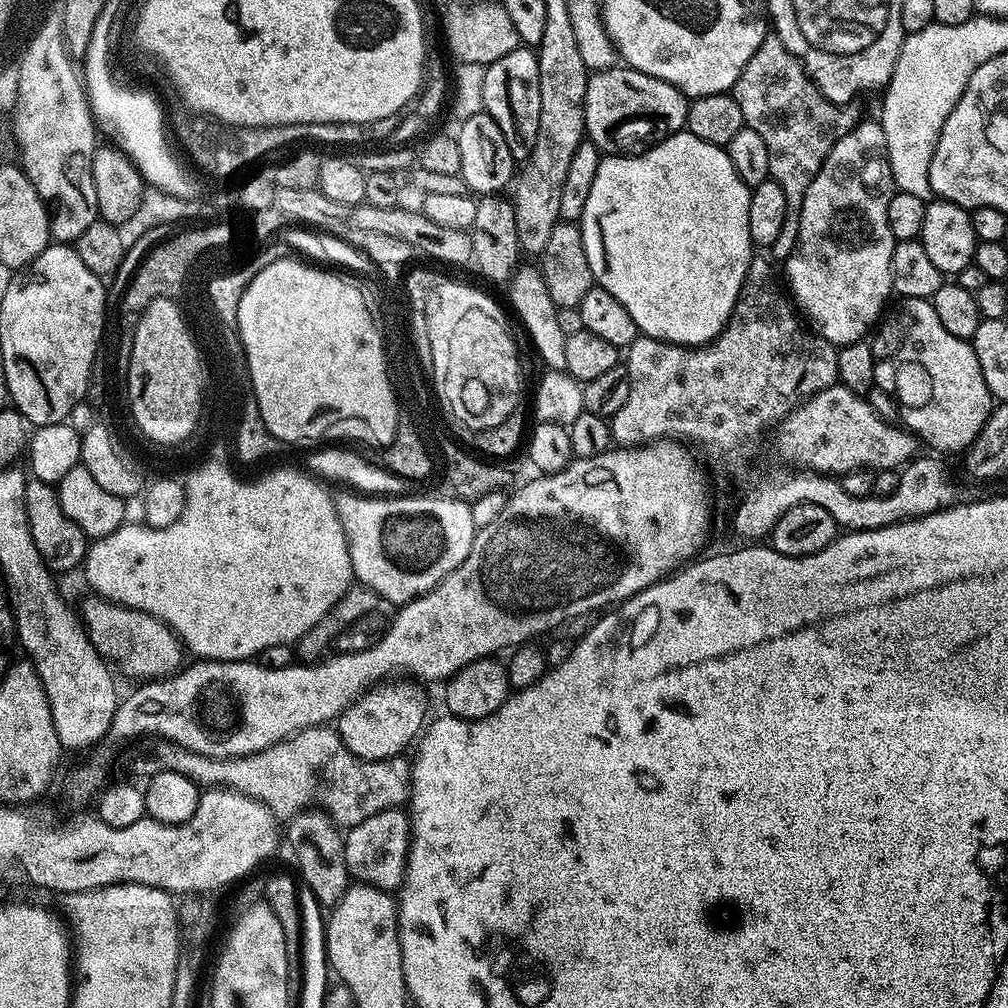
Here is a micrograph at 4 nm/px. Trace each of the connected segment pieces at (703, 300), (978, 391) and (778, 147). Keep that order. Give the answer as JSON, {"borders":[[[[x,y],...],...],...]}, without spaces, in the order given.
{"borders":[[[[685,134],[669,144],[661,144],[645,151],[637,160],[632,158],[600,158],[594,170],[594,182],[590,182],[590,198],[586,198],[586,214],[582,214],[582,222],[578,234],[584,243],[586,258],[590,262],[593,281],[599,287],[610,290],[617,298],[622,298],[630,310],[634,310],[634,318],[645,332],[656,332],[660,336],[703,336],[712,331],[718,322],[730,310],[736,292],[740,289],[742,278],[748,269],[748,258],[754,249],[750,242],[750,193],[738,186],[738,178],[734,178],[734,170],[726,162],[723,151],[711,148]]],[[[897,295],[890,305],[886,323],[875,333],[871,350],[878,366],[880,391],[894,398],[894,406],[898,406],[898,410],[902,410],[902,418],[906,418],[908,432],[916,435],[928,447],[925,449],[929,453],[967,457],[968,451],[979,445],[996,409],[996,387],[986,374],[986,364],[982,362],[982,354],[978,354],[975,343],[958,338],[958,334],[950,334],[942,318],[938,318],[936,305],[929,297]]],[[[771,35],[762,38],[760,52],[750,57],[752,66],[761,62],[788,65],[784,69],[770,69],[768,76],[752,76],[754,72],[751,67],[742,70],[738,82],[734,82],[730,99],[738,110],[741,129],[754,134],[762,146],[766,146],[766,158],[770,158],[771,184],[786,194],[788,217],[786,230],[782,238],[778,238],[778,249],[787,254],[794,250],[794,241],[798,239],[798,226],[806,198],[810,198],[810,190],[814,190],[818,178],[822,178],[837,150],[848,140],[867,133],[871,129],[868,127],[883,117],[886,96],[879,87],[864,88],[857,91],[857,96],[840,112],[834,101],[824,97],[827,95],[816,83],[809,64]]]]}

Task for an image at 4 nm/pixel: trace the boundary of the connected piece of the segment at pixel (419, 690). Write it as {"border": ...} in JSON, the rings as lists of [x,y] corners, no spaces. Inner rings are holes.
{"border":[[[394,682],[390,687],[365,694],[339,716],[338,731],[345,746],[367,764],[403,761],[407,757],[408,747],[430,719],[428,711],[432,708],[432,689],[431,683]]]}

